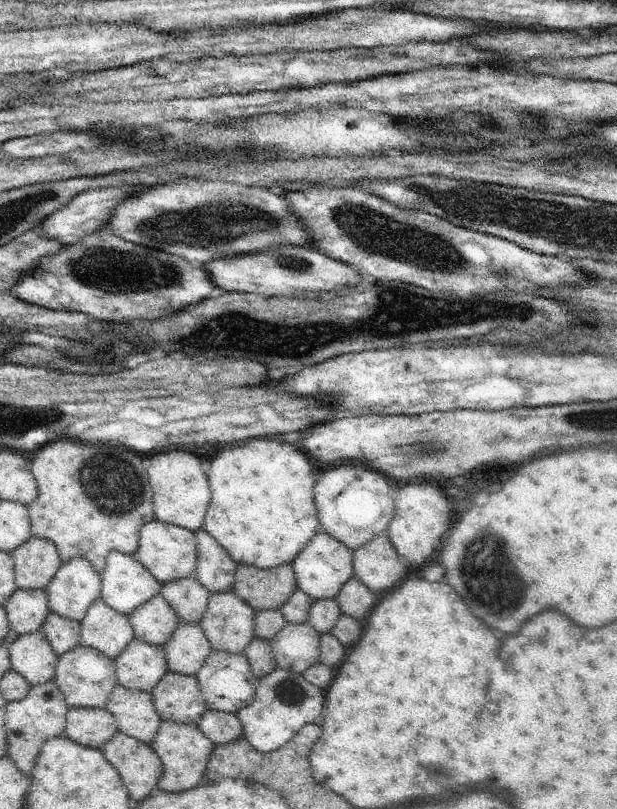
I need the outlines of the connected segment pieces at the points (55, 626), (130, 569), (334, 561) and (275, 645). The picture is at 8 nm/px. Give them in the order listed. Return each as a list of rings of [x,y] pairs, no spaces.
[[[56,612],[48,613],[42,630],[59,657],[75,648],[80,642],[81,622],[60,616]]]
[[[112,550],[101,572],[101,598],[116,612],[129,616],[162,590],[160,582],[130,554]]]
[[[319,531],[304,550],[292,560],[297,588],[315,599],[335,598],[340,588],[353,576],[352,558],[353,550],[332,538],[328,532]]]
[[[287,622],[272,638],[271,647],[278,667],[299,674],[319,662],[320,642],[321,634],[312,624]]]

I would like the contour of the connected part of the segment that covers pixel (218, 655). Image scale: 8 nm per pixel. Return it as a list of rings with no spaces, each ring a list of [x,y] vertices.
[[[213,649],[204,660],[196,677],[207,708],[230,713],[237,713],[252,700],[258,682],[245,652],[232,654],[232,652]]]

